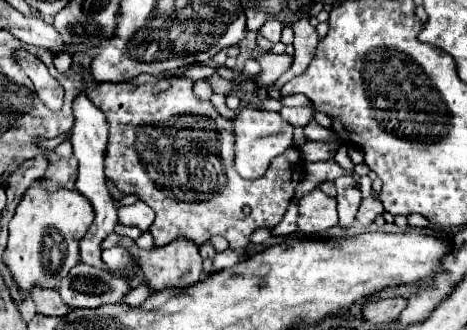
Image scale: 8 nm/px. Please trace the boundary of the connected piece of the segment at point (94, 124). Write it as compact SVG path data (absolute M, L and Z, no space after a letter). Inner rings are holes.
M85 91L75 99L73 103L73 113L75 113L75 125L71 131L71 145L73 145L73 153L79 161L79 177L75 183L75 189L85 195L89 199L89 203L95 209L95 221L89 227L87 235L79 241L79 261L93 265L93 267L103 267L101 265L101 243L105 241L105 237L109 233L115 231L117 227L117 207L113 205L113 199L105 187L105 173L103 173L103 153L105 153L105 145L107 145L107 121L104 114L97 109L85 97Z

